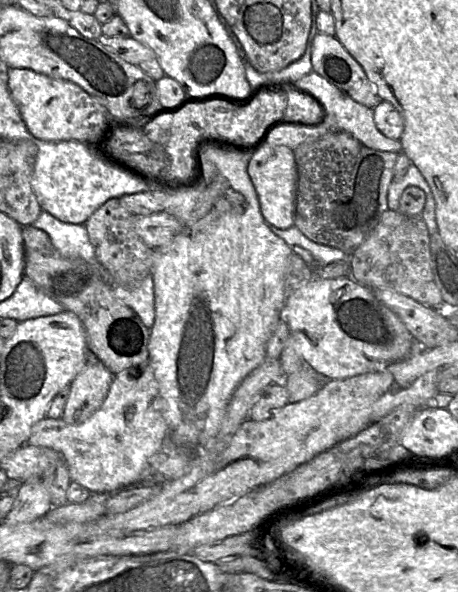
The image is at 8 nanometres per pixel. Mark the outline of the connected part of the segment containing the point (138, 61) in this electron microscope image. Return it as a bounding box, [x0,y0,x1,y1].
[97,34,165,82]

